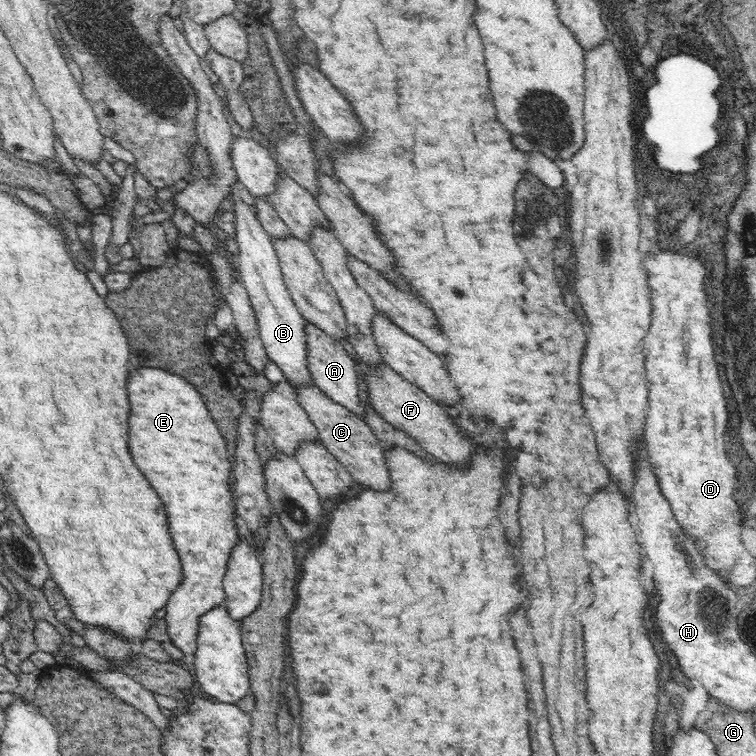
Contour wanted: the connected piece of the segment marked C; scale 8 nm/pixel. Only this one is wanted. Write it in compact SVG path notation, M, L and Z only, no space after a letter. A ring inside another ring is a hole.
M315 383L307 385L306 388L298 388L295 393L299 403L317 428L321 445L337 458L345 470L348 470L356 486L360 486L360 490L368 490L368 488L370 490L390 490L392 482L388 478L387 462L384 462L386 460L385 445L377 440L376 434L371 432L365 421L357 414L350 412L345 406L328 398Z

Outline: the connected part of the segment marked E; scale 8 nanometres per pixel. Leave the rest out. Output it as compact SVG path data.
M138 368L130 372L128 378L128 398L130 398L130 432L128 432L128 444L132 458L136 466L142 470L142 474L152 482L152 488L158 492L162 504L168 512L168 526L170 536L176 546L176 552L180 554L183 569L183 581L180 581L176 592L168 600L165 606L167 633L188 662L194 660L197 649L198 620L205 612L224 605L225 590L224 576L231 557L232 549L239 541L242 526L234 526L234 506L230 496L230 470L232 462L226 452L226 442L222 434L218 432L216 424L210 420L210 414L200 398L200 394L180 376L168 374L164 370L156 368Z

